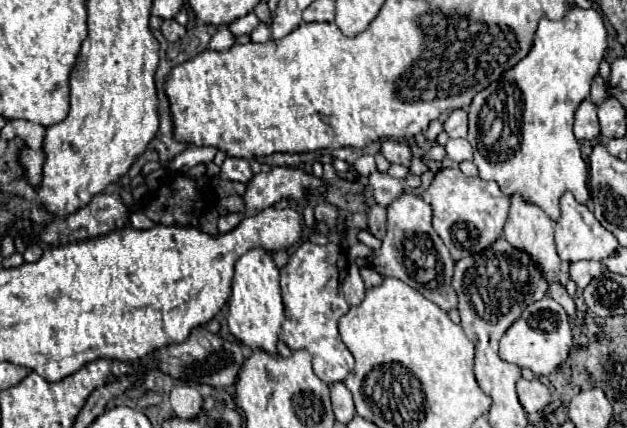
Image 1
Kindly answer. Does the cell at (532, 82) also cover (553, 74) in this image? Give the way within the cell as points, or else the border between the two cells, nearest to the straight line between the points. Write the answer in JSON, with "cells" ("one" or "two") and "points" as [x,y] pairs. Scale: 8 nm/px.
{"cells":"one","points":[[540,77]]}

